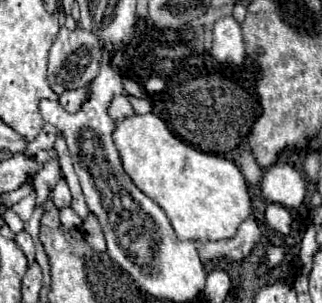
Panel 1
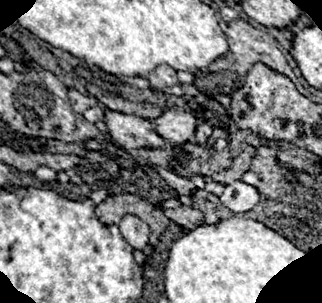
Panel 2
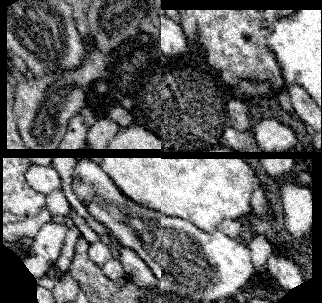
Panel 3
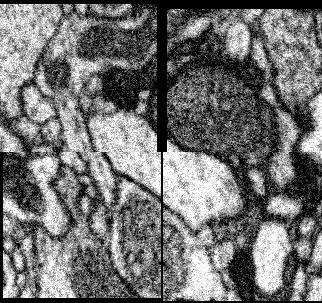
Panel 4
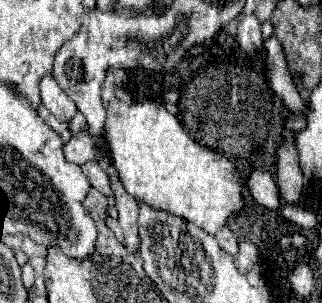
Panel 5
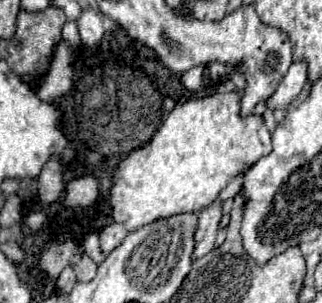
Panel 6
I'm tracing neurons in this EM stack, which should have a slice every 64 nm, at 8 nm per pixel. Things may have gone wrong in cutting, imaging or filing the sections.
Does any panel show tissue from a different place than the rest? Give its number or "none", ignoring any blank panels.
2

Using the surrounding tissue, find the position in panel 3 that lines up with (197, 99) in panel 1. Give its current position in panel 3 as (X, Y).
(162, 106)

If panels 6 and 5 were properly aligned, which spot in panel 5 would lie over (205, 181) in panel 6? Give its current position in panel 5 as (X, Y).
(138, 182)

